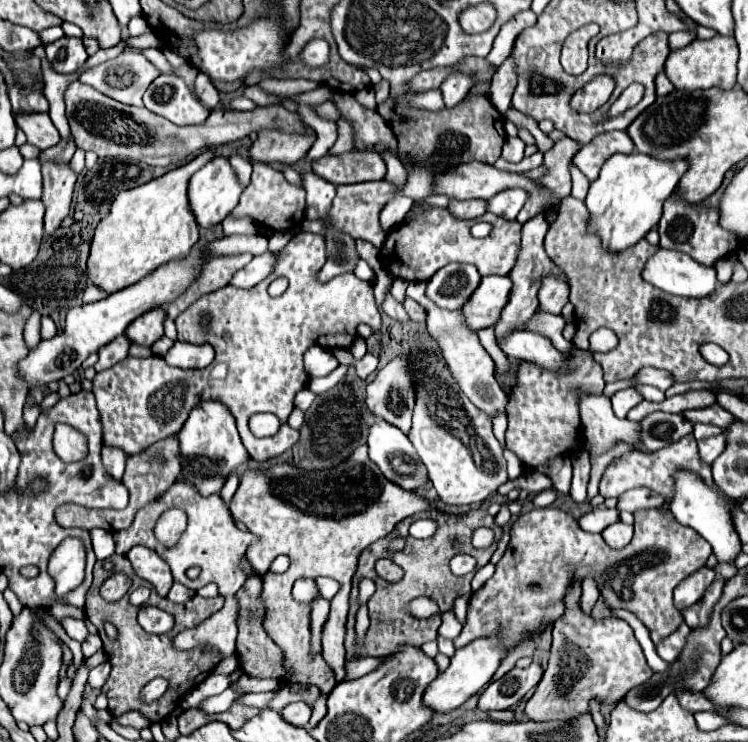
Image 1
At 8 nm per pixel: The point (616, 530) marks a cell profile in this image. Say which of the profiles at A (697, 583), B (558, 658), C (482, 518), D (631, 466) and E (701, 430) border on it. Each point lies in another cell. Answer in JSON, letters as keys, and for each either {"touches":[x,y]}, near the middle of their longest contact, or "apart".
{"A":"apart","B":"apart","C":"apart","D":"apart","E":"apart"}

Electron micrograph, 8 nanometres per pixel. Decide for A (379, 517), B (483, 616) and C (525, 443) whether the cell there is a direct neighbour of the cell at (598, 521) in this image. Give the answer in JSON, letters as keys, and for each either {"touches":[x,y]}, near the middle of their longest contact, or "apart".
{"A":"apart","B":{"touches":[585,530]},"C":"apart"}

